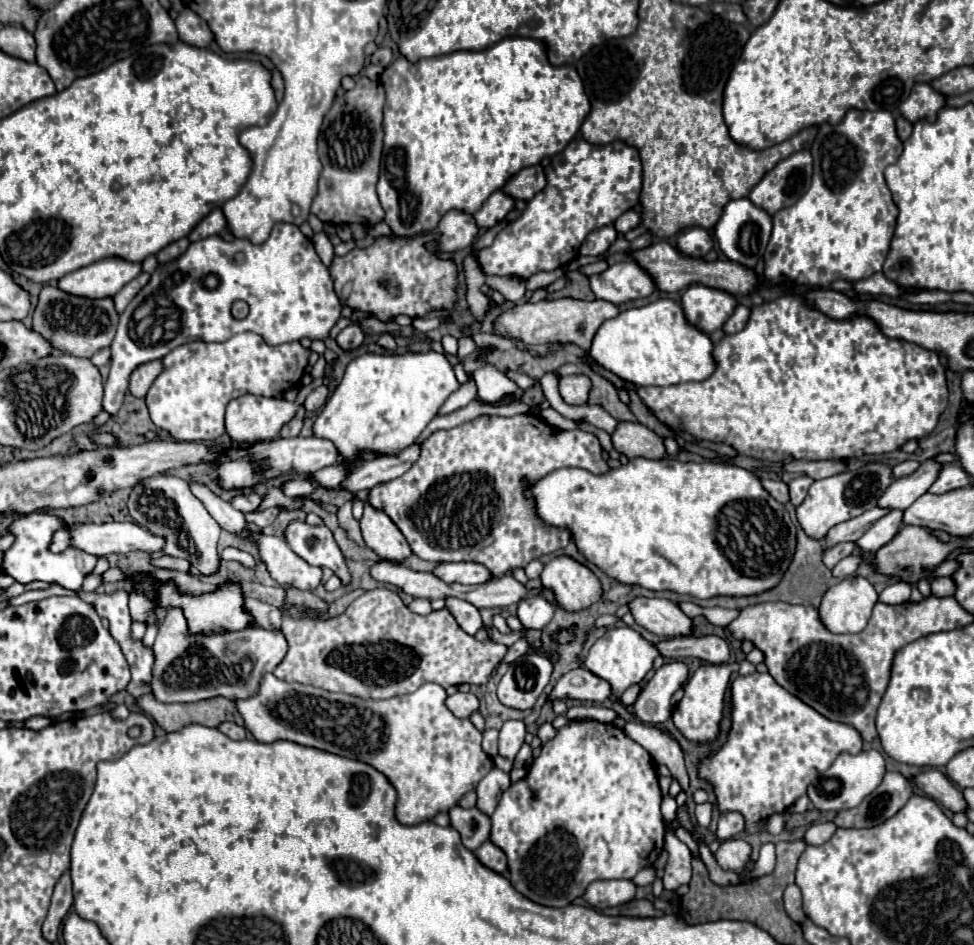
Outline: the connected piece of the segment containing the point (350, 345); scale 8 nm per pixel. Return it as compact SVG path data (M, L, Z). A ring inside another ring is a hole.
M346 326L338 336L336 336L336 342L340 348L344 350L356 350L364 340L364 332L360 326Z

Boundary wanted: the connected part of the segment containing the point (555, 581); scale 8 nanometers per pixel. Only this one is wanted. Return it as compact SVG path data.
M556 556L546 562L540 578L544 588L554 590L558 604L570 612L588 608L602 596L602 586L594 572L570 556Z

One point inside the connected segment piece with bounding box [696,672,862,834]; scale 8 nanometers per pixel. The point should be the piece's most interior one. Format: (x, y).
(777, 746)

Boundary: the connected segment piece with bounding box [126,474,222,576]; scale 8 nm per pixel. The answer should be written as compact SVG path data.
M170 474L150 476L140 480L128 498L128 512L136 524L150 530L156 536L166 538L164 556L180 556L190 562L190 566L202 574L212 576L220 568L220 558L216 554L216 542L222 532L220 524L206 512L202 502L190 492L188 484L182 478Z

